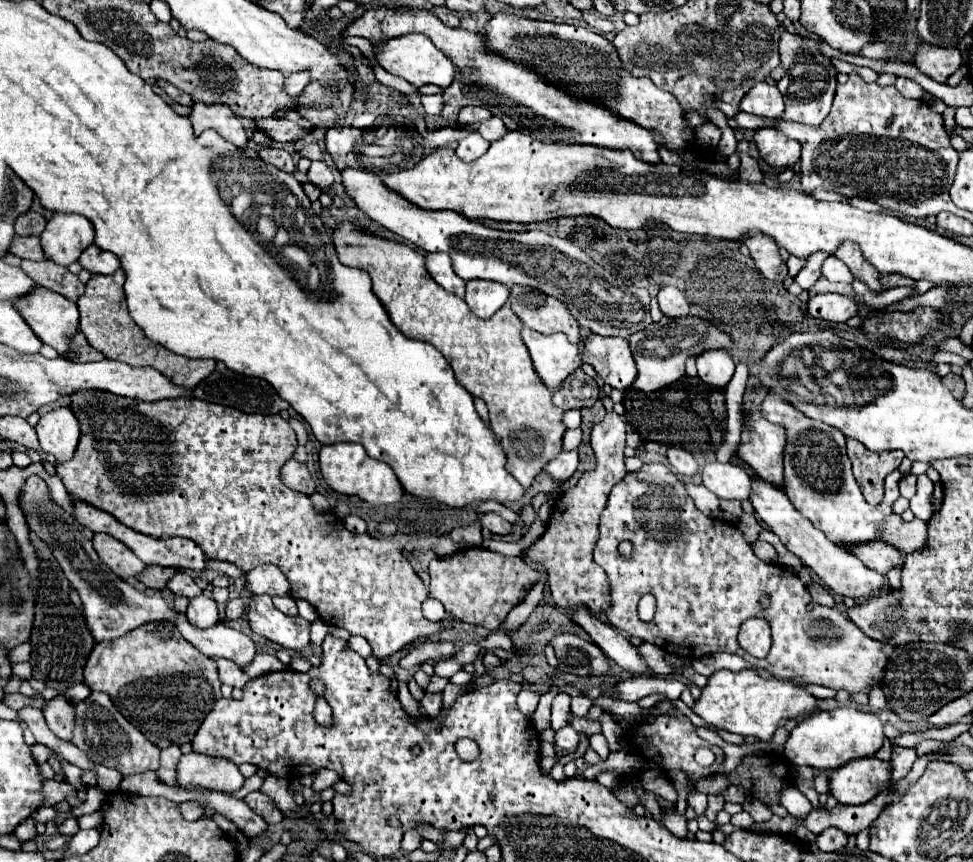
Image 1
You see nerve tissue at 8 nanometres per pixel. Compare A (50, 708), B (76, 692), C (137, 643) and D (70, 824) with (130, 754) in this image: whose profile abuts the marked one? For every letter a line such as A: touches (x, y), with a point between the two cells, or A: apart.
A: touches (74, 722)
B: touches (84, 700)
C: touches (126, 718)
D: apart

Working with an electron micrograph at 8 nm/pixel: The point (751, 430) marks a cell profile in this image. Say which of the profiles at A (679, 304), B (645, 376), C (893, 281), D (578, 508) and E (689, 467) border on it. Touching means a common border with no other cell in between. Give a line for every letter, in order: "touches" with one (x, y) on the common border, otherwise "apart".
A: apart
B: apart
C: apart
D: apart
E: apart

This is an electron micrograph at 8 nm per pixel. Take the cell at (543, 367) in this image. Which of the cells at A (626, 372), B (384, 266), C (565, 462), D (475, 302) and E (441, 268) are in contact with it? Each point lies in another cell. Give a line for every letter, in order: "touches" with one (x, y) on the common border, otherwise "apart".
A: touches (580, 356)
B: touches (532, 362)
C: apart
D: apart
E: apart

